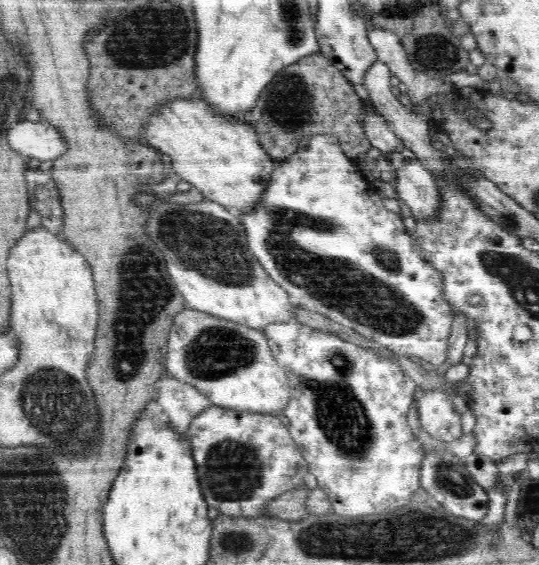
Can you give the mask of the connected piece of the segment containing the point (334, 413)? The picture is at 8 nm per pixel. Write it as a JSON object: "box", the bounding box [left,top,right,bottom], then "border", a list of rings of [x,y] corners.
{"box":[263,319,424,518],"border":[[[296,319],[289,322],[269,324],[263,328],[268,340],[270,351],[273,353],[277,364],[281,367],[287,376],[287,383],[290,386],[291,398],[282,412],[289,418],[289,434],[293,442],[300,449],[308,464],[308,472],[317,478],[318,487],[325,492],[331,501],[332,510],[339,516],[348,516],[349,518],[359,518],[359,516],[384,515],[385,513],[395,512],[398,508],[405,506],[413,501],[413,492],[421,488],[420,468],[423,462],[424,449],[420,441],[416,439],[409,423],[407,422],[407,412],[414,402],[416,384],[408,376],[405,376],[402,370],[397,366],[395,360],[382,356],[380,352],[373,352],[369,348],[361,348],[347,340],[341,340],[341,337],[333,333],[315,330],[310,326],[301,324]]]}

